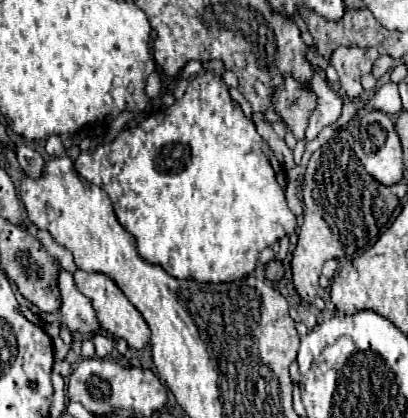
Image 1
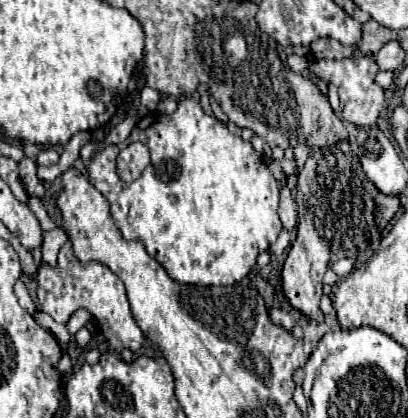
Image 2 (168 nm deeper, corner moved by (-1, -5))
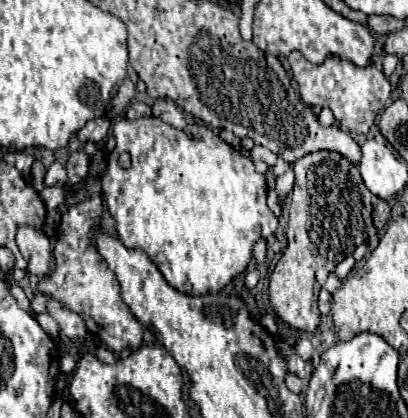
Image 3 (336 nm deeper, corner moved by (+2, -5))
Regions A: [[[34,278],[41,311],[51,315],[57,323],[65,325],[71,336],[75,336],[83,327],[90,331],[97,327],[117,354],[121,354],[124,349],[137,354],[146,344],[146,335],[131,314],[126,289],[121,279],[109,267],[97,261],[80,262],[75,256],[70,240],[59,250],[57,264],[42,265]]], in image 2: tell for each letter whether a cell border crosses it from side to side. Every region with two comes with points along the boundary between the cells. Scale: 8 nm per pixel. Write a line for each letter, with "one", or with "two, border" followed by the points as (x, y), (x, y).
A: two, border (66, 324), (66, 321), (79, 308), (83, 308), (92, 317), (96, 326)

